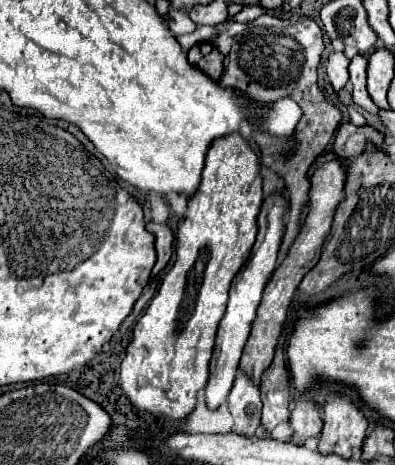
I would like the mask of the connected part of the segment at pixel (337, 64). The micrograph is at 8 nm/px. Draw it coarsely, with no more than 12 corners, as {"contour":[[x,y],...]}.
{"contour":[[332,52],[326,74],[336,92],[348,82],[350,60],[344,52]]}

